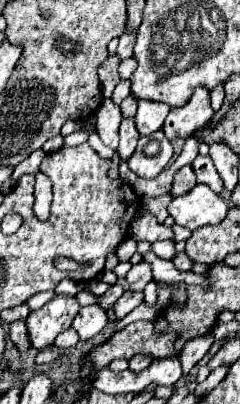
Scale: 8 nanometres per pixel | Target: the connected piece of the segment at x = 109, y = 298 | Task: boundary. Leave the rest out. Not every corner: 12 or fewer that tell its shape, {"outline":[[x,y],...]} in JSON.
{"outline":[[119,283],[105,295],[97,297],[97,305],[103,309],[109,307],[123,295]]}

